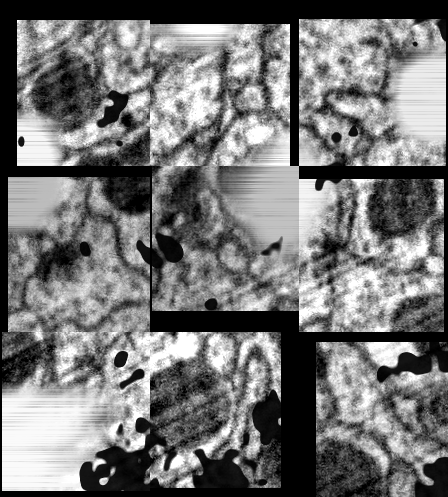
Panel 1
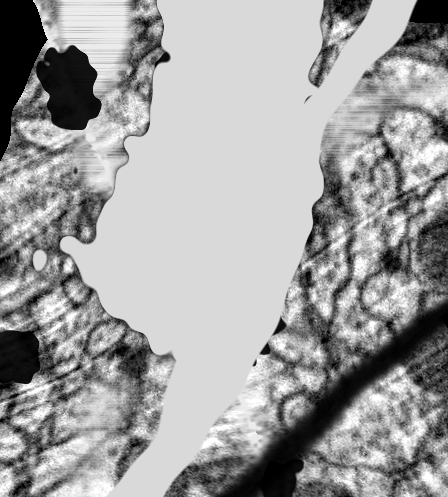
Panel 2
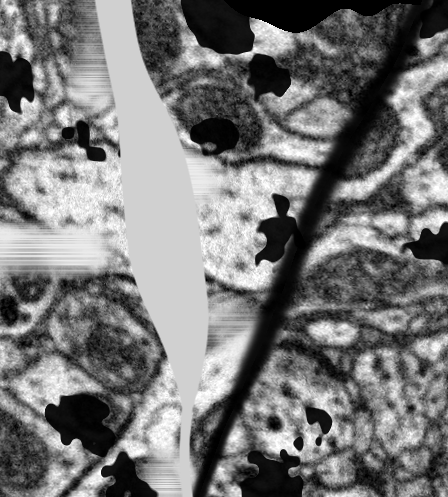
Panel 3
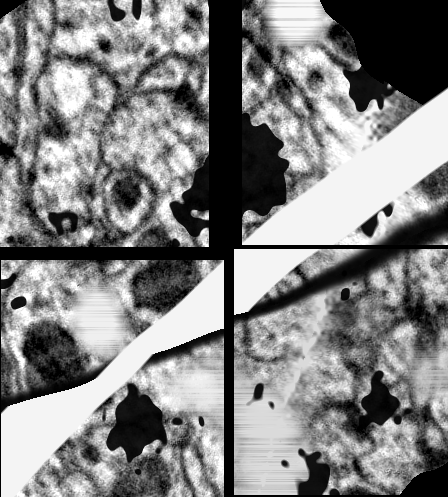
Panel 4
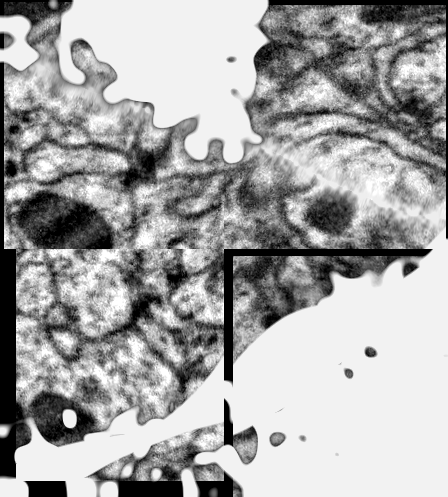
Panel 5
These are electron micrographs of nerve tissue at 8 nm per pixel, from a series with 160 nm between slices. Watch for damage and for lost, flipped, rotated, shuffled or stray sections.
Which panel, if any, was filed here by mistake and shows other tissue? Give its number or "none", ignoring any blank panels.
3

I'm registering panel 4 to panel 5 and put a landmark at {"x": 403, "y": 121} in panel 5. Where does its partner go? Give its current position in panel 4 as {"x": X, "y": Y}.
{"x": 18, "y": 145}

